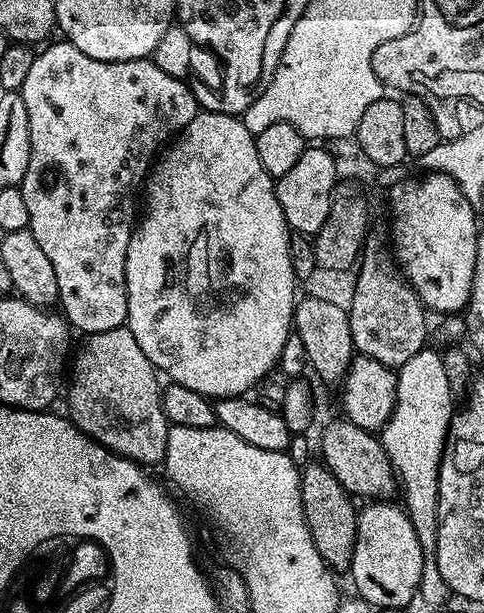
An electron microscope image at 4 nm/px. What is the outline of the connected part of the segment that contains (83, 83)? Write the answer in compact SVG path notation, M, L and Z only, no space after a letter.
M65 41L57 42L51 42L49 45L43 46L35 54L28 77L25 78L21 88L24 97L24 109L28 109L30 156L28 157L28 173L24 173L20 186L24 193L24 205L28 205L28 221L30 222L28 230L32 233L32 237L36 237L40 249L44 249L48 261L52 261L52 269L56 269L56 285L58 286L58 303L60 304L61 314L75 332L84 331L83 333L89 336L96 333L105 333L125 324L126 314L128 313L126 254L128 253L130 232L136 226L134 190L137 187L139 190L140 184L148 174L148 168L151 166L152 160L159 154L163 144L171 137L177 136L182 128L188 125L188 121L192 121L192 117L198 115L200 108L196 97L190 91L189 82L186 79L168 77L168 73L156 69L153 58L116 61L115 63L112 61L96 61L96 57L88 57L88 53L80 53L80 49L76 49L76 45Z

